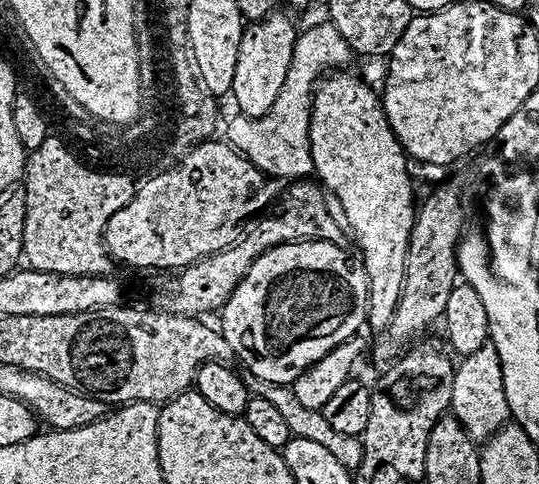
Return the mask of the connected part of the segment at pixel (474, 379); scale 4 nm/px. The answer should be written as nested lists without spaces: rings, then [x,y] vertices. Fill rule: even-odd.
[[[488,341],[476,353],[465,356],[457,364],[452,381],[450,411],[470,435],[470,438],[475,441],[491,439],[499,429],[511,422],[508,397],[504,393],[504,377],[500,369],[500,357],[496,353],[493,343]]]

